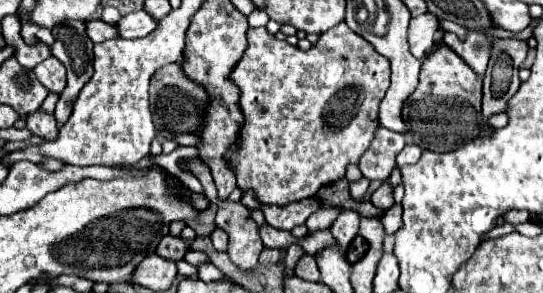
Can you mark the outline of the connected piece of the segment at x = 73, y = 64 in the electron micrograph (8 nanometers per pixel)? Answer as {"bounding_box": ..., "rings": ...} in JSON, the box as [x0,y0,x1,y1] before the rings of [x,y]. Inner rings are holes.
{"bounding_box":[53,23,93,129],"rings":[[[61,23],[61,27],[53,29],[53,35],[57,41],[53,55],[67,69],[67,87],[55,107],[57,127],[61,129],[73,111],[81,85],[93,75],[93,41],[85,33],[85,23]]]}

